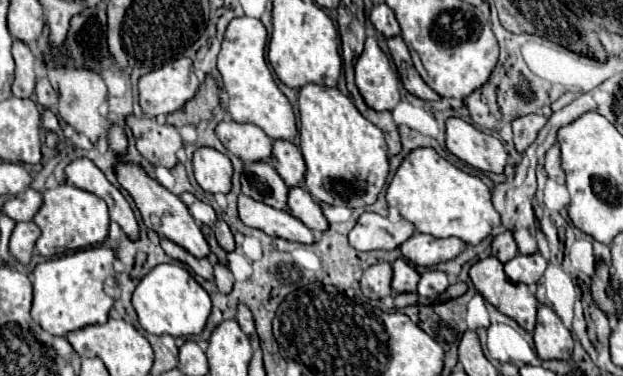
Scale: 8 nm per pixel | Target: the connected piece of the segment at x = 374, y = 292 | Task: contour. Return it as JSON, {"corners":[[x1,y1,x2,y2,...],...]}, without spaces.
{"corners":[[375,263,363,271,361,277,361,291,369,299,383,299,391,295,391,265,389,263]]}

